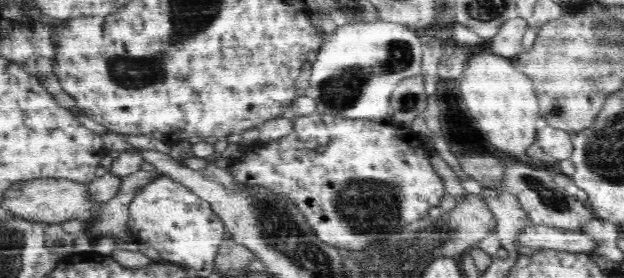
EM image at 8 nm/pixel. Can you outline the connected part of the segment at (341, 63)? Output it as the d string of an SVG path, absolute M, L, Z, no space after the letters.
M384 21L338 26L313 57L308 94L315 99L317 111L323 114L342 119L369 119L385 123L389 118L391 94L404 79L420 75L420 67L422 67L422 41L416 35L416 31L404 25Z

